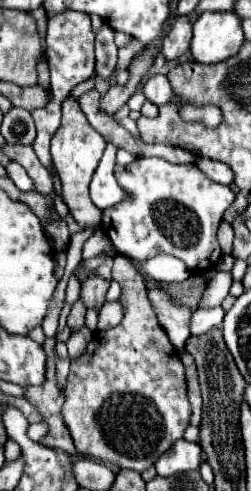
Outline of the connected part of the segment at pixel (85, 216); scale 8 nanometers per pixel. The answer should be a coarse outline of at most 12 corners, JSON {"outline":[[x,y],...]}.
{"outline":[[78,100],[62,102],[52,162],[82,230],[100,226],[88,186],[106,140]]}

